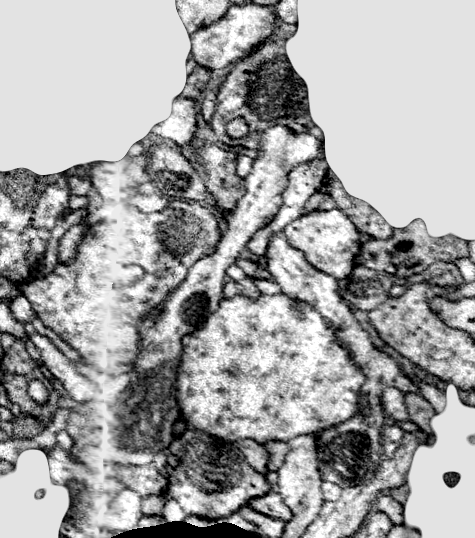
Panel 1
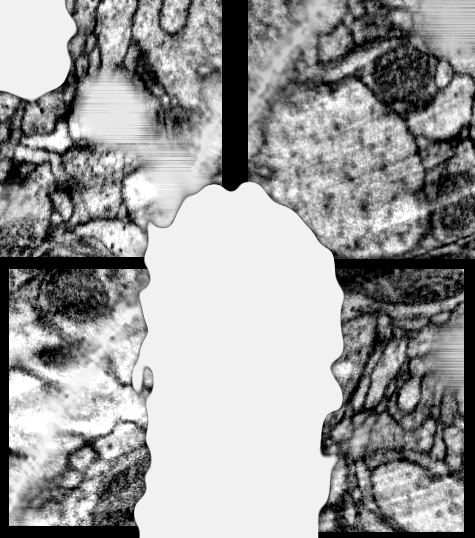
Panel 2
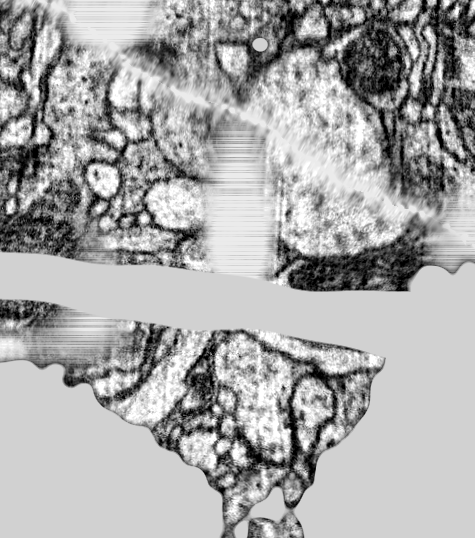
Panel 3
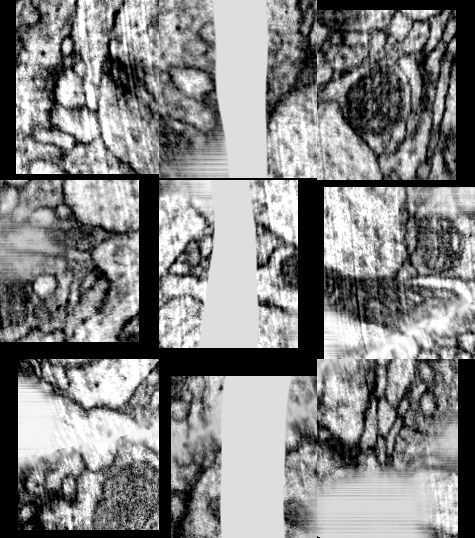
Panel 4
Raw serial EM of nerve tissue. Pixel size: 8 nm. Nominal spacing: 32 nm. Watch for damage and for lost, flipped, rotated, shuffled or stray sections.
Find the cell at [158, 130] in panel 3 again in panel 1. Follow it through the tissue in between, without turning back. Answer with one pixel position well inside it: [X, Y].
[420, 238]

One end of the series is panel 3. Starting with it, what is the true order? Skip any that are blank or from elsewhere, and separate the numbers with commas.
3, 4, 2, 1

